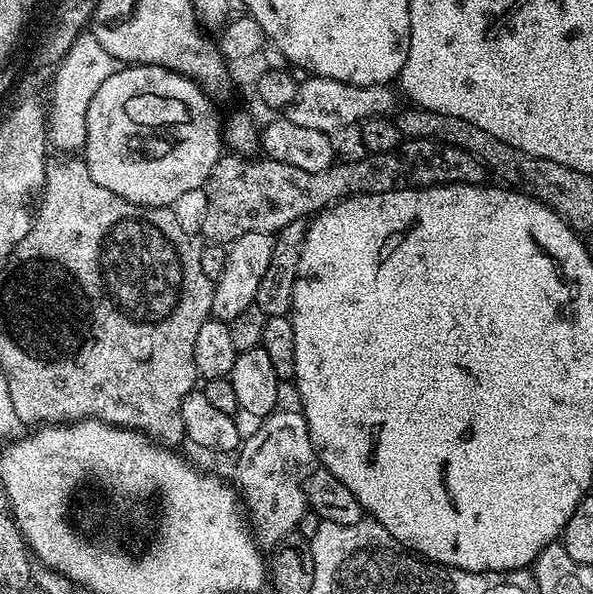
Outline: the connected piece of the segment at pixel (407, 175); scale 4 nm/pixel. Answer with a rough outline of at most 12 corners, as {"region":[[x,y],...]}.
{"region":[[407,140],[318,173],[224,153],[205,240],[272,235],[353,195],[483,184],[484,164]]}

